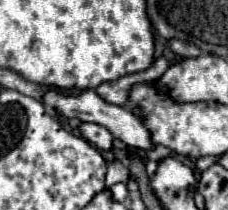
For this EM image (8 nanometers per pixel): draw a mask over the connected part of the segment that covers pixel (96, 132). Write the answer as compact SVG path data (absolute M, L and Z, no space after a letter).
M80 123L80 135L90 141L94 147L108 151L112 147L112 133L96 123Z

